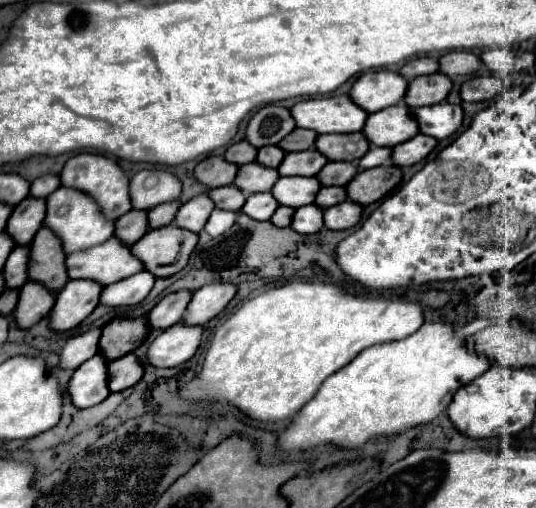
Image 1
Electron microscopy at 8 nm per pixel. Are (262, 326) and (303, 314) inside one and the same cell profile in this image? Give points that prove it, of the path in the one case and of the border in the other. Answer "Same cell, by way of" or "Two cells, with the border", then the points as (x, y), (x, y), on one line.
Same cell, by way of (293, 317)

